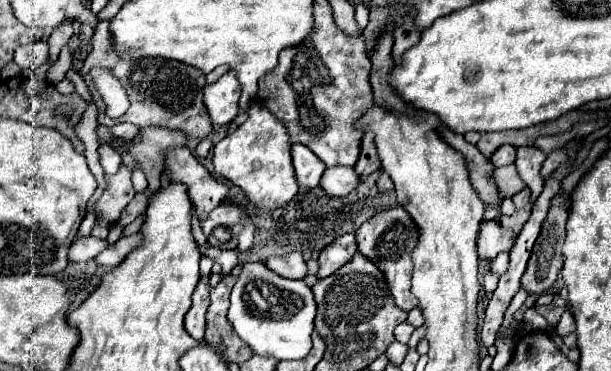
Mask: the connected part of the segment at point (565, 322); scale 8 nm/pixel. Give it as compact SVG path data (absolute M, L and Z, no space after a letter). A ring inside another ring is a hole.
M566 310L566 312L562 314L562 318L560 318L556 330L558 330L560 336L566 336L566 334L570 334L570 332L576 330L576 322L574 322L574 316L572 316L570 310Z

